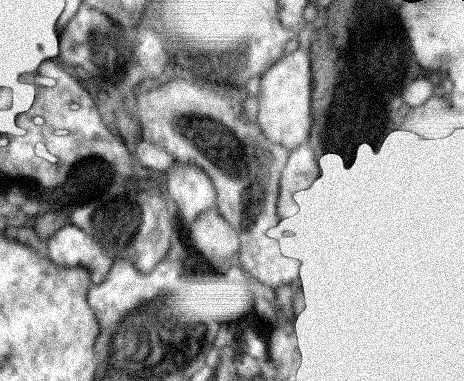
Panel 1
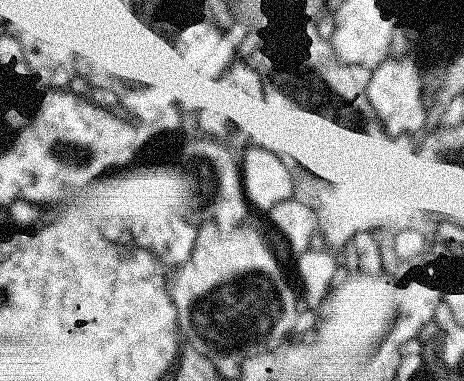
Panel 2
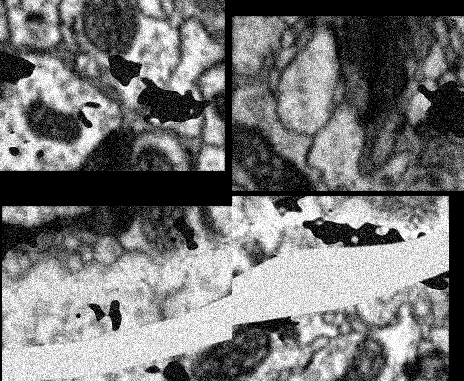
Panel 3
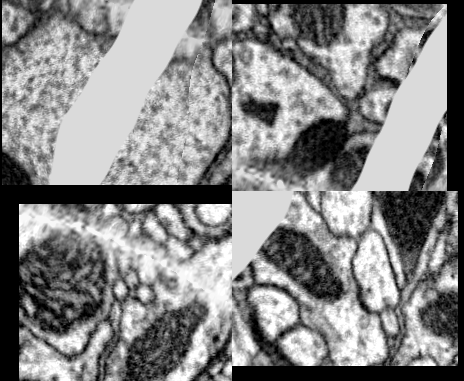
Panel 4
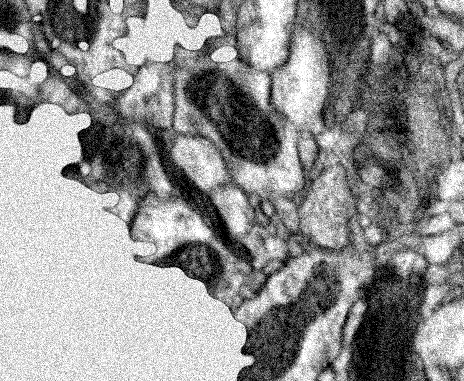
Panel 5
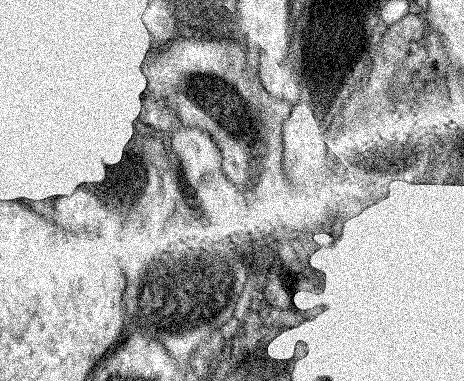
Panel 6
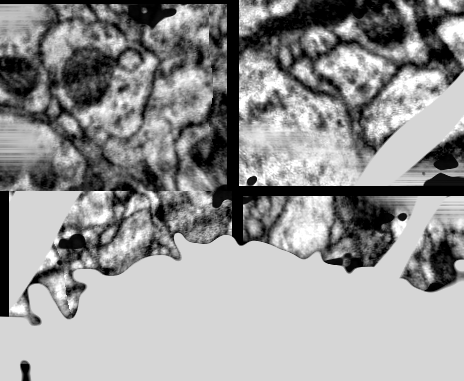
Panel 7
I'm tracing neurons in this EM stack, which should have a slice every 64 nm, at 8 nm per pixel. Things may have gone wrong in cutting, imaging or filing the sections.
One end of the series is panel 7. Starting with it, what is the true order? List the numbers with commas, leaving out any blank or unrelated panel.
7, 5, 3, 2, 4, 6, 1

